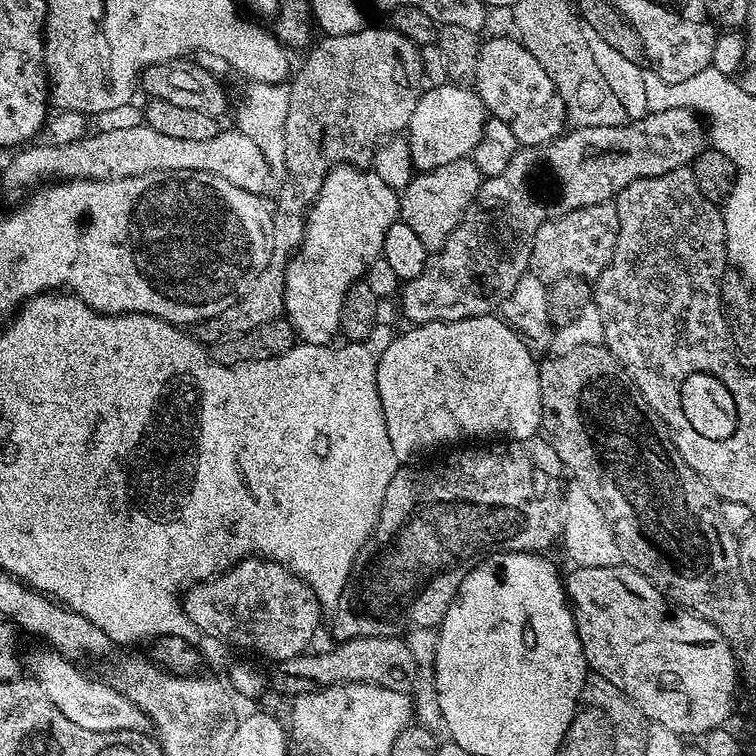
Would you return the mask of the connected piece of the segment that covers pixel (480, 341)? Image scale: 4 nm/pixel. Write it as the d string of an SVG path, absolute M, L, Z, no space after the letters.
M489 314L486 316L475 316L474 318L466 318L465 320L459 320L458 322L430 322L429 324L417 324L407 329L409 332L404 332L400 337L389 339L386 350L380 355L380 360L376 364L376 395L380 398L380 412L384 415L384 425L386 426L386 434L390 440L390 446L392 447L392 453L396 455L397 461L404 462L407 456L412 456L415 452L424 452L427 448L436 448L439 444L452 444L455 440L464 440L460 442L468 442L471 436L500 436L496 438L507 438L512 442L528 442L533 439L532 435L537 435L540 432L540 391L538 390L538 368L534 363L532 365L532 356L528 353L528 348L525 341L522 339L520 333L511 328L504 322L504 320L497 318L495 315Z

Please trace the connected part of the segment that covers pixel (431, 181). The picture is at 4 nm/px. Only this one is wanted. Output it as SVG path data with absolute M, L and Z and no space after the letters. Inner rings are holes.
M470 158L446 162L446 166L431 168L429 172L417 171L399 193L399 223L408 226L424 248L438 250L460 225L460 219L475 200L481 183L481 174Z

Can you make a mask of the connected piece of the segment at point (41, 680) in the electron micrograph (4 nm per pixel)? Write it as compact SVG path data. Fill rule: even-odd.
M41 648L25 657L25 665L30 665L29 675L41 687L42 694L56 706L59 714L79 729L92 733L138 732L143 733L149 722L145 715L114 686L94 682L82 674L73 661L52 649Z

